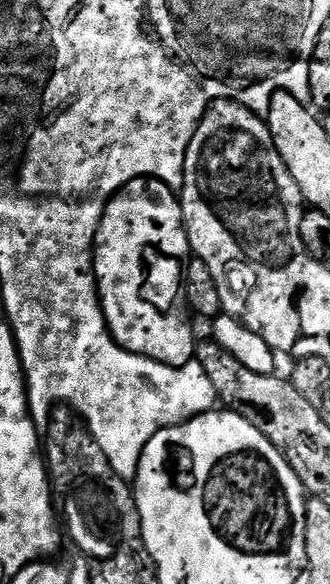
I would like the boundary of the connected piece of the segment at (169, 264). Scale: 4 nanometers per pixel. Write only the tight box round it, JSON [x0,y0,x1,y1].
[95,179,196,367]

